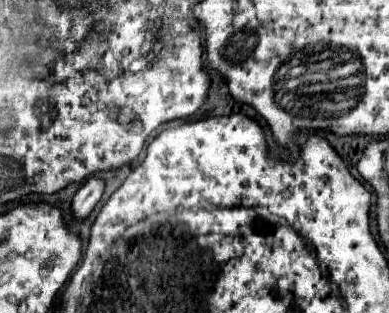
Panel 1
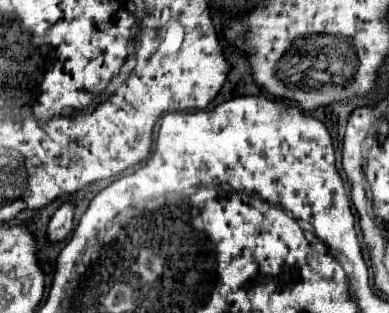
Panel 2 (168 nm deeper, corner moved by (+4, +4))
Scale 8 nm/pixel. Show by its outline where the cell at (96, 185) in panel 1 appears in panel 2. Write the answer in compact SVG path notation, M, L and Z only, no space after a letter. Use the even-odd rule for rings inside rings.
M64 202L56 214L52 216L50 224L48 224L48 240L58 244L62 242L68 232L72 230L72 216L74 216L74 204L72 202Z

